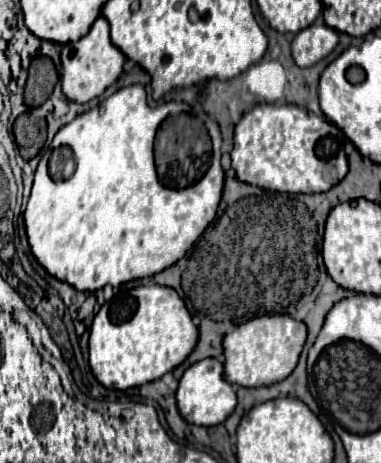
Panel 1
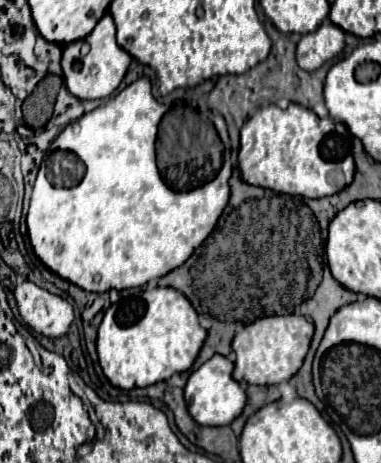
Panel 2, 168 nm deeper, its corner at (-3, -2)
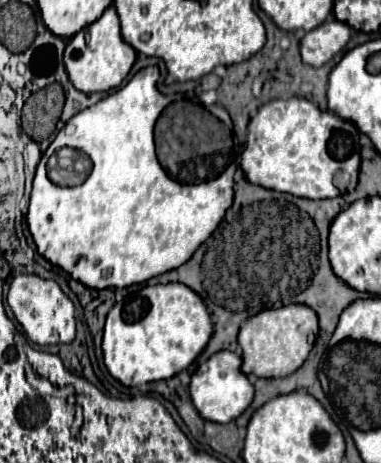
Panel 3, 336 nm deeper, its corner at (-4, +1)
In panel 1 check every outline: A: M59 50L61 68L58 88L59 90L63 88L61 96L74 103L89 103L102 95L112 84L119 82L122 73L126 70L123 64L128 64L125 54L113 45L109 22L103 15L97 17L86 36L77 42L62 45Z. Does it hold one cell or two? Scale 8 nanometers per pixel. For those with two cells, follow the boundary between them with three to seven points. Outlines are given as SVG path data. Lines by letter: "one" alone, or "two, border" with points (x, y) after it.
A: one

